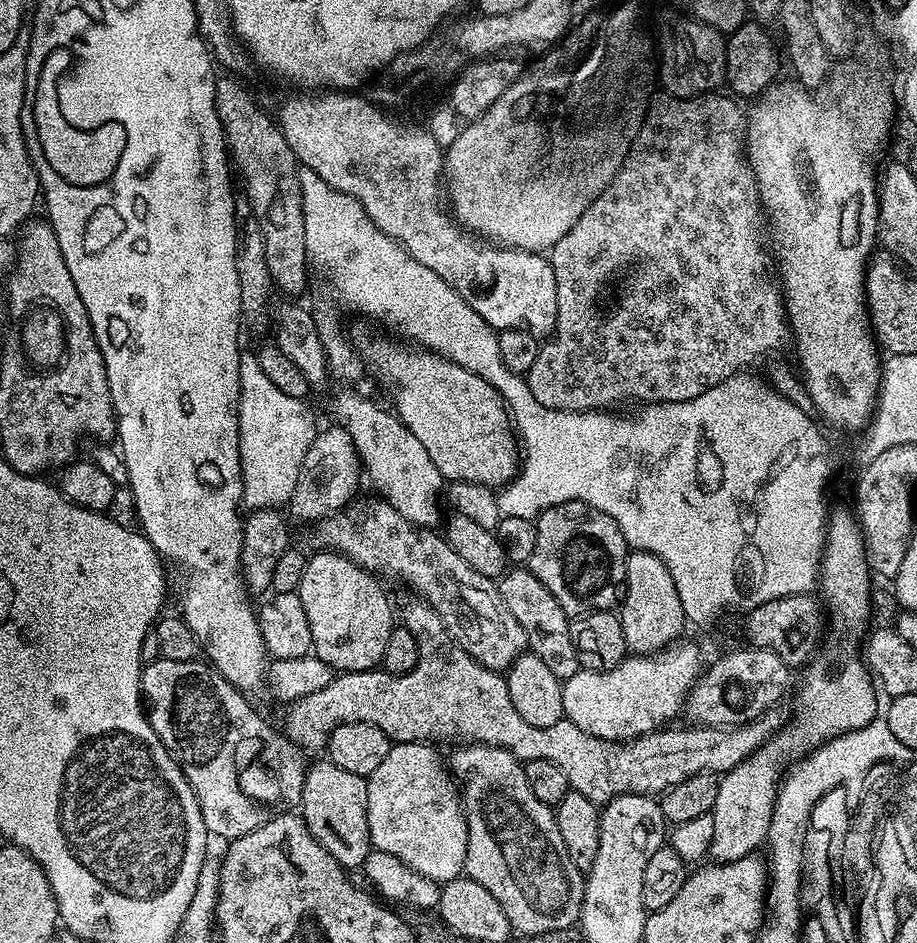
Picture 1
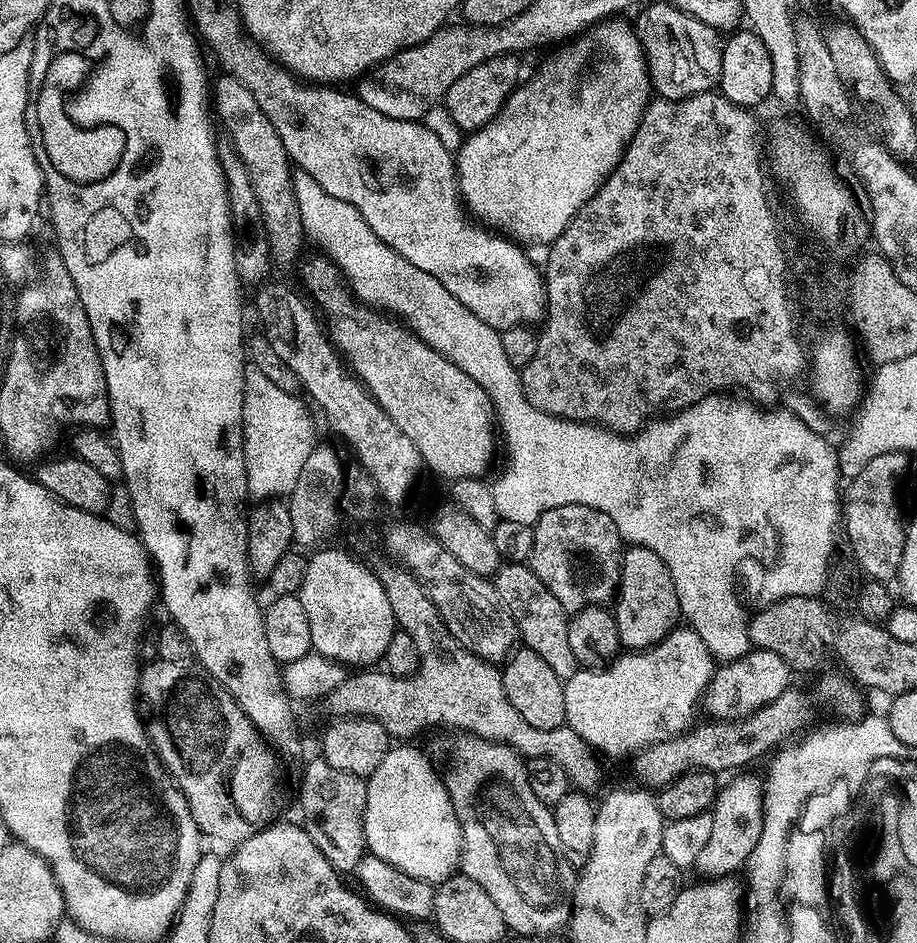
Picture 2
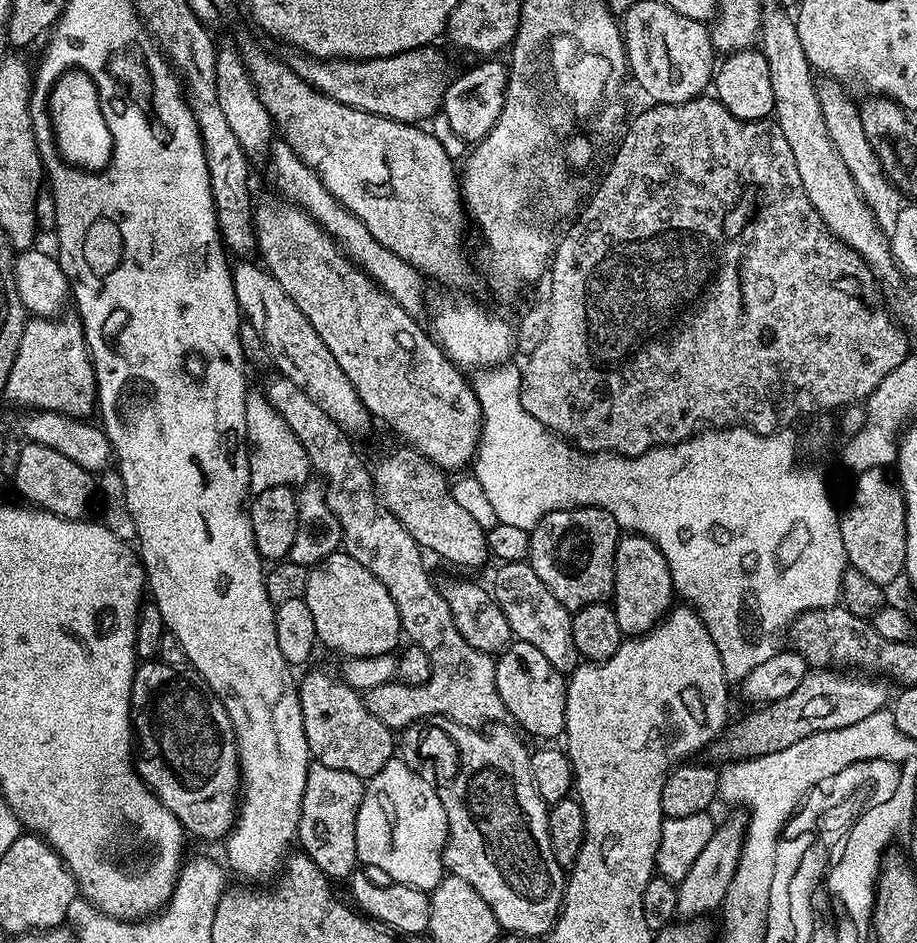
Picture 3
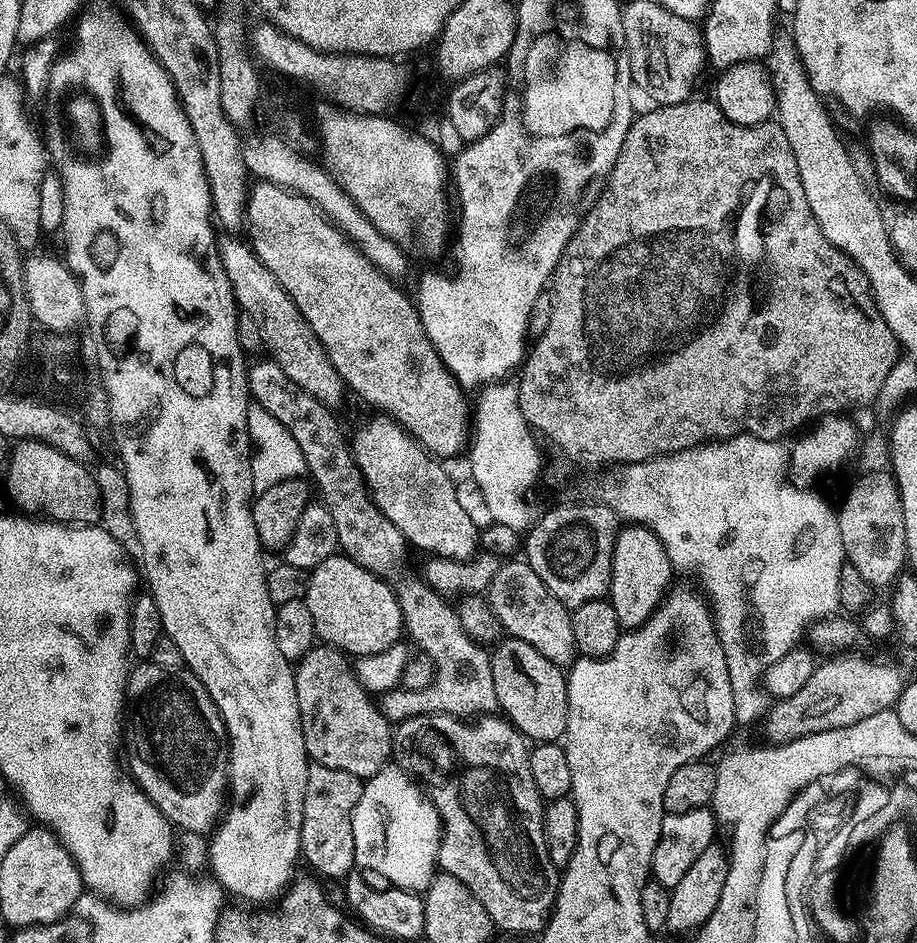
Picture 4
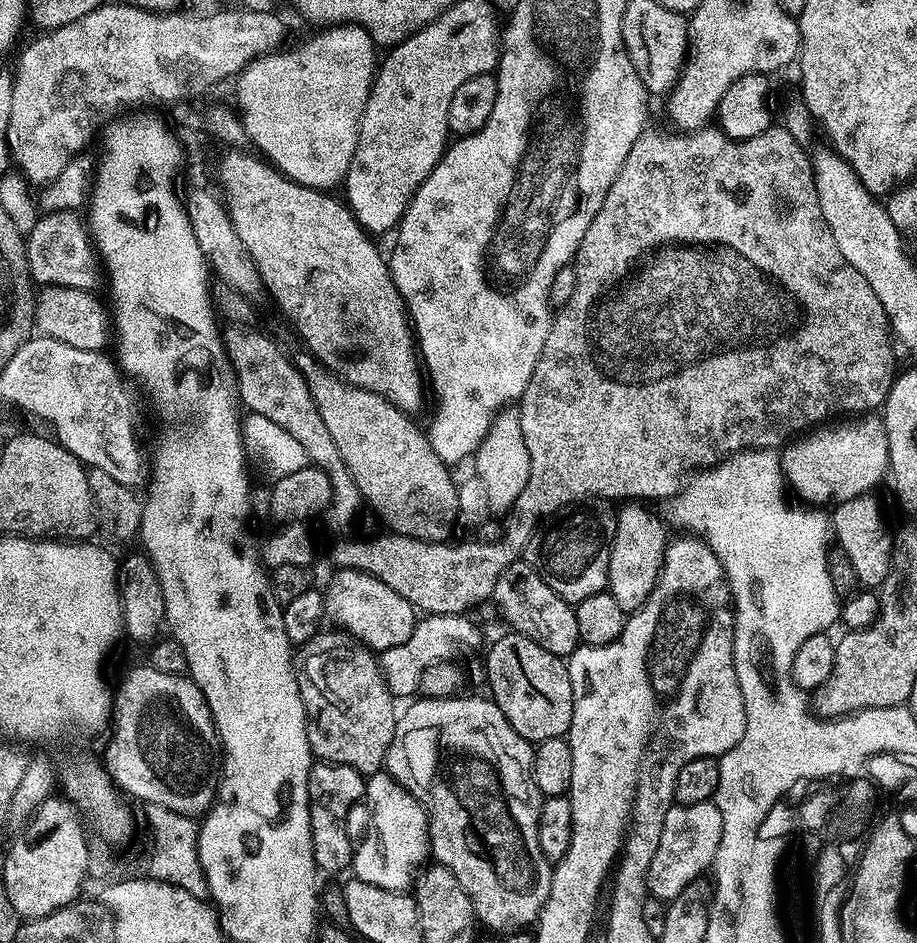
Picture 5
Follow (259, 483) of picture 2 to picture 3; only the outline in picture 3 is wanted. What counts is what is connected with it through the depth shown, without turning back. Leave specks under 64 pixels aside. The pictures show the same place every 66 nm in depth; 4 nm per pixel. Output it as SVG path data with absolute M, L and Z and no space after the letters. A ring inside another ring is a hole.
M249 391L246 398L246 434L248 435L250 462L250 489L253 493L265 492L271 488L299 486L310 478L308 455L290 428L274 410L274 406L263 391Z

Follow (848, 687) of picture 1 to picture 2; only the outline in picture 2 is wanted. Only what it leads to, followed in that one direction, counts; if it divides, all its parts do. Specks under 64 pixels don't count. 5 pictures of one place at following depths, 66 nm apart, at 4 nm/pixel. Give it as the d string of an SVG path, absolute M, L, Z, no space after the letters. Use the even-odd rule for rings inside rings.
M736 780L719 789L716 803L711 809L714 818L714 830L705 848L698 854L695 871L700 871L704 878L728 878L747 865L754 846L758 846L764 821L764 794L748 780Z

